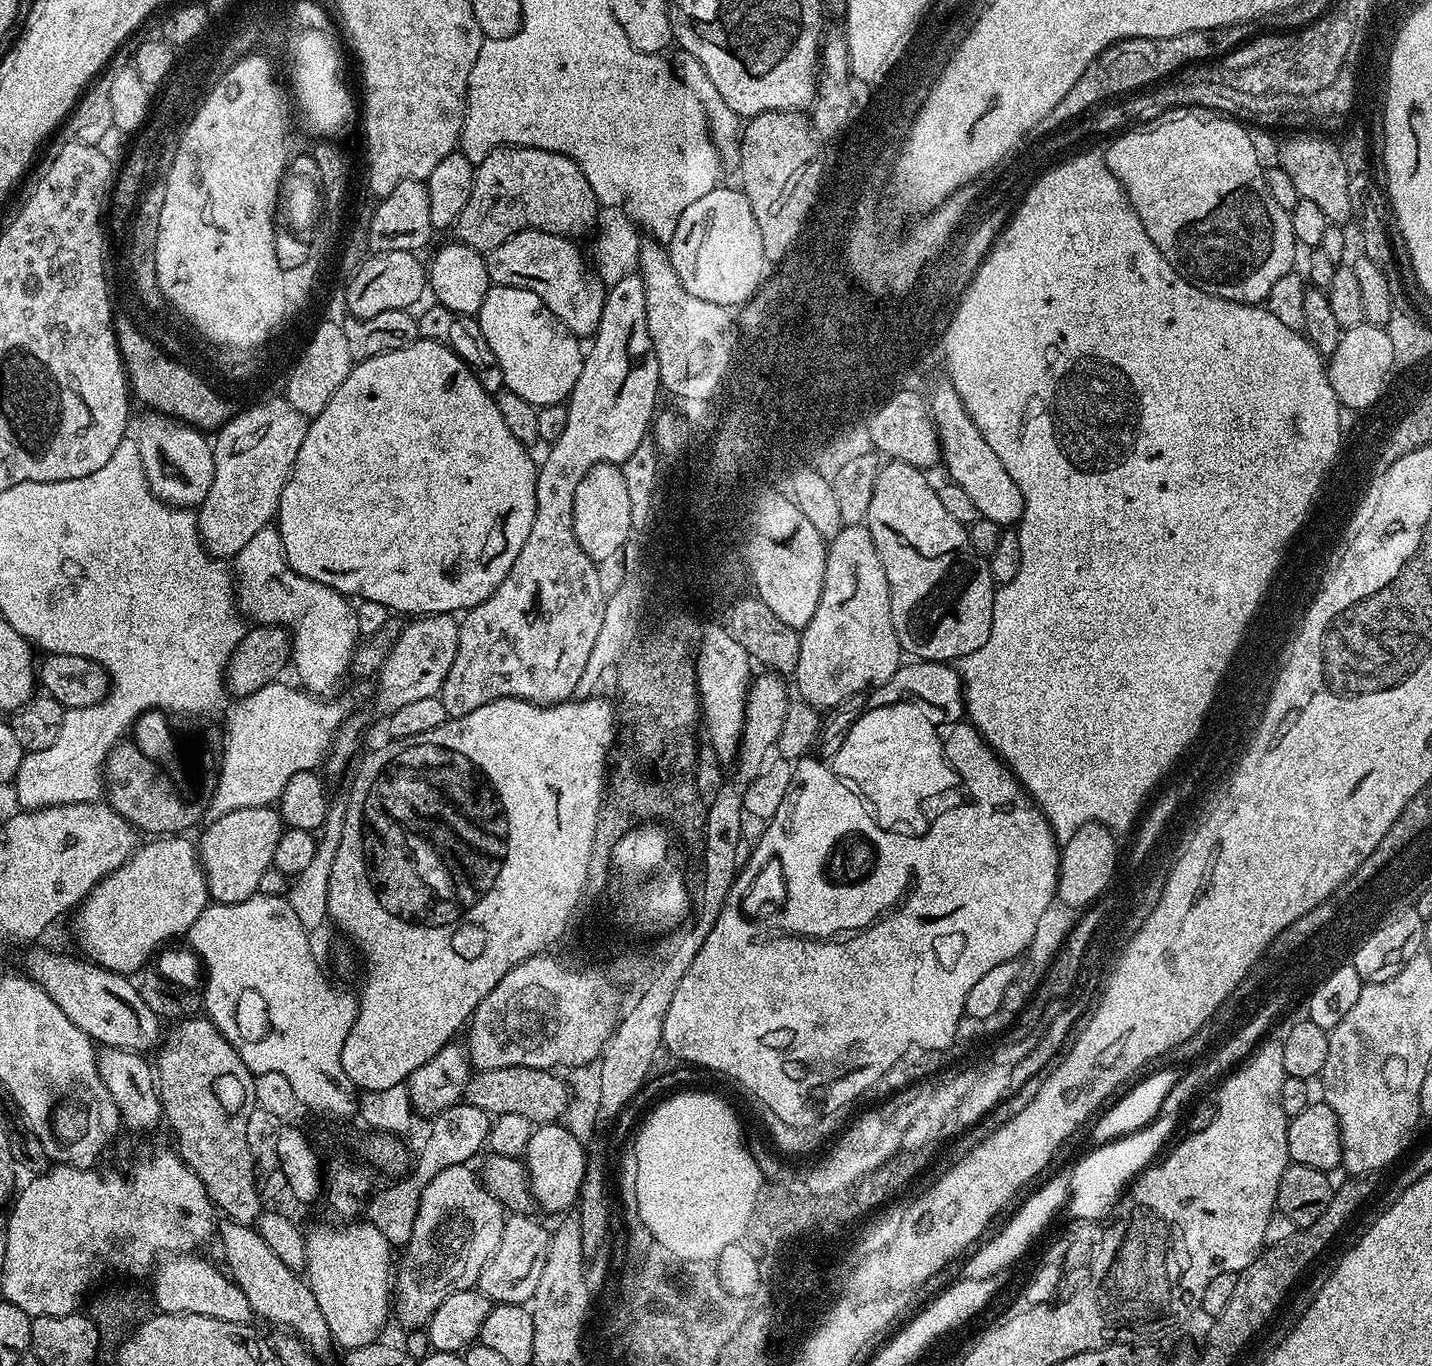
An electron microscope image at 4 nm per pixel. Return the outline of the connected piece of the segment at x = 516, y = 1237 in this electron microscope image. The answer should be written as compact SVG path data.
M512 1214L504 1221L502 1242L498 1242L498 1250L482 1266L482 1274L478 1278L476 1288L486 1298L490 1298L493 1305L523 1304L531 1301L532 1295L541 1281L542 1270L545 1269L550 1232L547 1228L528 1214Z

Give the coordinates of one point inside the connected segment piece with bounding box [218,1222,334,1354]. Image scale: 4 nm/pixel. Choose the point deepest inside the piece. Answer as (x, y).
(276, 1293)

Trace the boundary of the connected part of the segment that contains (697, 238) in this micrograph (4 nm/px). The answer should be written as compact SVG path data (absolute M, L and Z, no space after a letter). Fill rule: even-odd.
M718 186L710 194L702 194L698 202L686 206L682 218L678 218L674 238L667 241L666 247L678 278L682 278L682 286L694 298L732 308L747 304L756 295L766 276L766 261L762 234L758 234L750 202L739 187L724 187Z

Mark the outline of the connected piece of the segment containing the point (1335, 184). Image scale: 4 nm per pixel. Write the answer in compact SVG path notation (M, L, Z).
M1300 130L1288 134L1280 144L1279 167L1290 174L1290 182L1298 190L1300 196L1310 198L1322 209L1322 214L1334 224L1347 225L1347 220L1353 219L1354 213L1350 206L1350 186L1347 180L1347 166L1342 160L1340 145L1336 140L1327 140L1324 136L1315 136L1315 131Z

